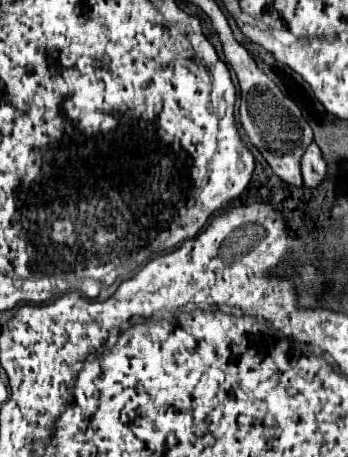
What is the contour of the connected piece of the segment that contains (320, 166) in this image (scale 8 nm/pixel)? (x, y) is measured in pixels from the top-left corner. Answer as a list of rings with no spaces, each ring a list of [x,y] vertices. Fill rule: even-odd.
[[[312,143],[306,149],[304,157],[302,157],[302,177],[304,177],[304,185],[306,187],[318,187],[324,181],[326,173],[328,173],[328,165],[326,165],[326,161],[322,157],[322,151],[318,149],[316,143]]]

